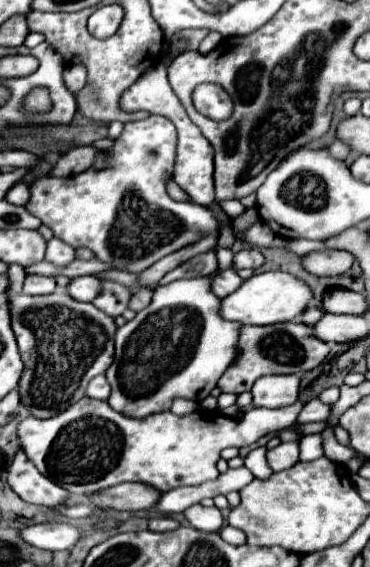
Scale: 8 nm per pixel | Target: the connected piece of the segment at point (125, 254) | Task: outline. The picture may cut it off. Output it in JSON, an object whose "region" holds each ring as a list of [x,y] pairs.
{"region":[[[149,115],[143,121],[125,123],[121,135],[113,141],[113,147],[99,151],[87,171],[61,179],[41,177],[33,181],[29,187],[31,197],[25,203],[25,209],[39,217],[43,225],[53,229],[57,239],[63,239],[71,247],[89,247],[101,261],[115,265],[115,269],[141,273],[161,257],[201,239],[207,233],[219,231],[219,223],[209,209],[195,203],[179,203],[169,197],[167,183],[173,179],[175,149],[177,131],[165,117]]]}

